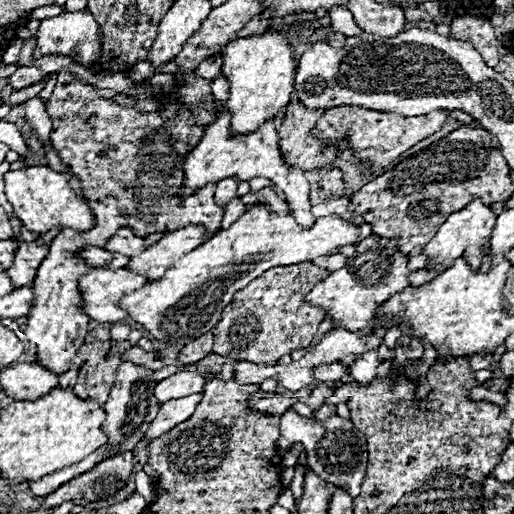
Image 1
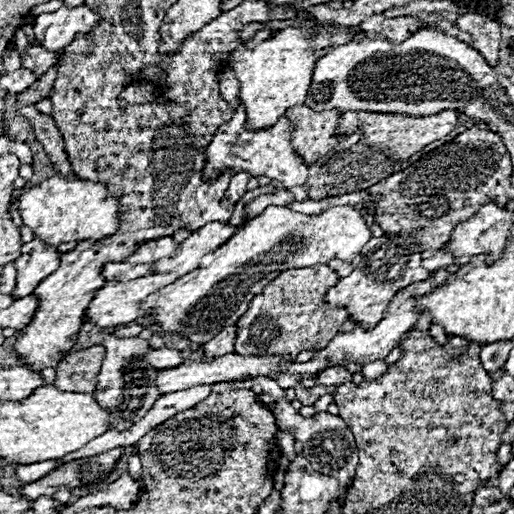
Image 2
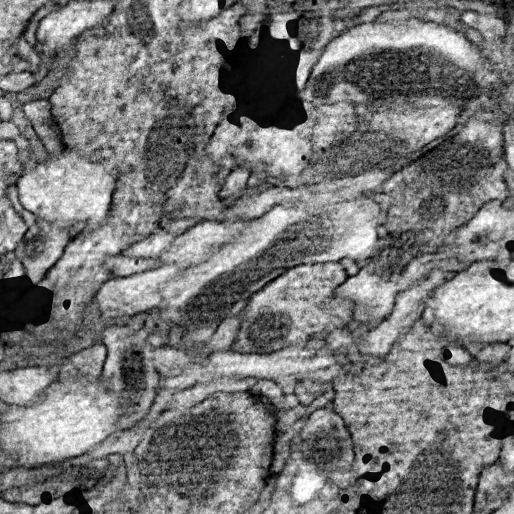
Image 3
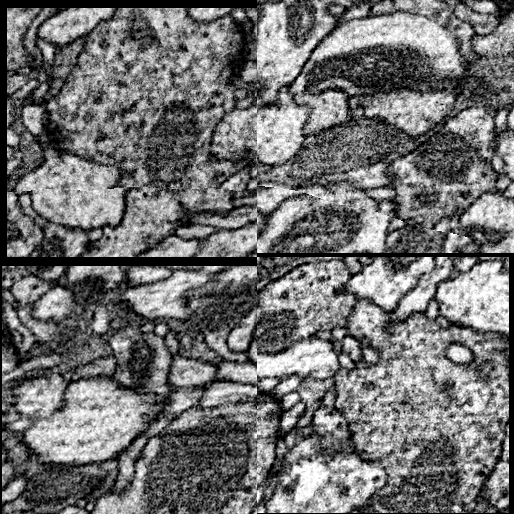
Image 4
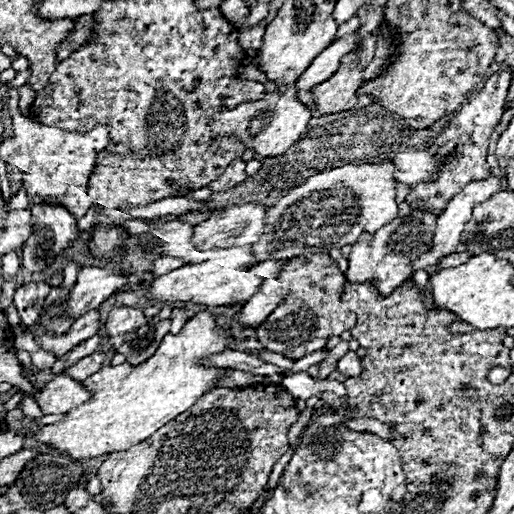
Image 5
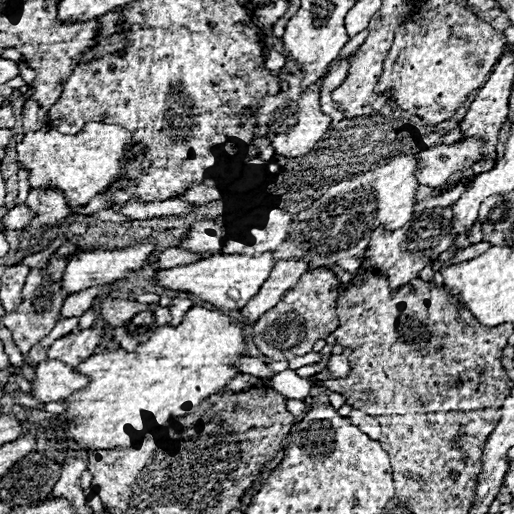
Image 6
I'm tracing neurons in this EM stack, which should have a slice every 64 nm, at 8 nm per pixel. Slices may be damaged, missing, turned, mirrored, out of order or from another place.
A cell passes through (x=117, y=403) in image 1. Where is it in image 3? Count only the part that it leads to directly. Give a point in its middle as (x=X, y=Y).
(x=129, y=372)

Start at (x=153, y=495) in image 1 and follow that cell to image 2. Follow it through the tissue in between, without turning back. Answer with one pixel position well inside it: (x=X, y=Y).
(x=136, y=469)

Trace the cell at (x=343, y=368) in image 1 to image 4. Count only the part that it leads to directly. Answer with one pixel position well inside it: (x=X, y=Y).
(x=311, y=359)

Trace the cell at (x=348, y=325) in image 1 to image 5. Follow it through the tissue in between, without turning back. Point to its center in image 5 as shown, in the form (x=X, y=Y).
(x=389, y=260)

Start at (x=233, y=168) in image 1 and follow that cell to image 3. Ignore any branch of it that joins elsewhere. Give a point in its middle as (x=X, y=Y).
(x=276, y=145)

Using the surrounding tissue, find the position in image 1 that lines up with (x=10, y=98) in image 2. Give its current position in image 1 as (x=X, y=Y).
(x=8, y=91)

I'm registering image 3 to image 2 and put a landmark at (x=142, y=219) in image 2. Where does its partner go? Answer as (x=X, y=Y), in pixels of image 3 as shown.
(x=133, y=214)

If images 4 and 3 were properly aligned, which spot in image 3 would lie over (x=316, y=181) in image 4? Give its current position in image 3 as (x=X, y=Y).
(x=325, y=186)

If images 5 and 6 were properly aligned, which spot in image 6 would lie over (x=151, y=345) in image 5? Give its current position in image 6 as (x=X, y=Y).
(x=145, y=339)

